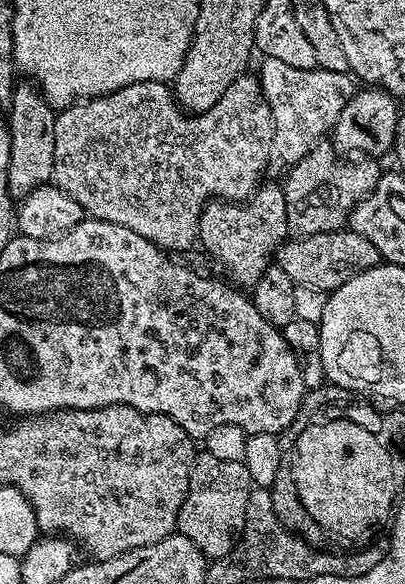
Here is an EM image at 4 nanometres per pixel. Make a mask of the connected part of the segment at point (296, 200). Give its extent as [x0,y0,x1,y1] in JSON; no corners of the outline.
[282,144,382,239]

